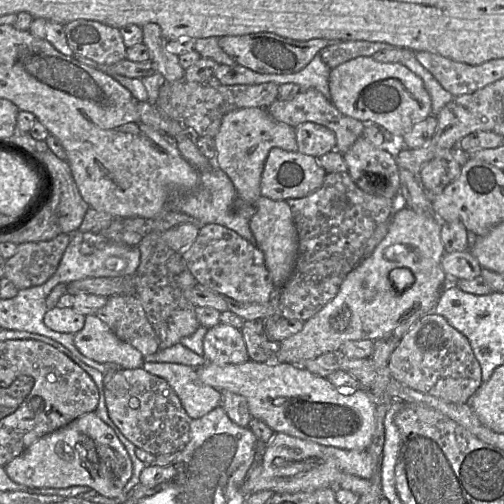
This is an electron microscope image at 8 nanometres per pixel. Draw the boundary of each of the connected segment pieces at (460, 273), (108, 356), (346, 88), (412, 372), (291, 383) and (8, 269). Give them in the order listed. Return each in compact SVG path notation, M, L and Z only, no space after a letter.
M469 250L444 253L441 260L446 274L444 288L456 286L459 279L472 280L481 274L482 267Z
M95 315L85 316L83 328L74 334L74 345L86 357L100 363L113 363L123 369L142 368L144 357L140 351L118 338Z
M357 57L330 70L329 100L344 115L361 122L372 121L395 137L403 138L412 127L431 116L431 99L420 77L401 63L380 63L372 57Z
M428 313L411 325L391 353L388 367L403 386L451 403L468 403L483 384L481 367L468 339L436 313Z
M248 360L242 364L217 365L206 363L196 368L199 380L218 391L228 390L243 396L252 418L265 423L275 433L284 433L302 440L346 450L364 451L371 444L375 430L376 400L368 389L340 390L327 378L310 373L303 365Z
M60 233L42 242L27 242L17 246L15 254L3 263L4 276L18 290L39 286L56 272L71 235Z

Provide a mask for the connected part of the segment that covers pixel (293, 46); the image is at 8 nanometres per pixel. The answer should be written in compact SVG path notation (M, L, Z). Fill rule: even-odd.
M255 33L241 36L218 37L222 50L237 64L261 74L293 74L302 70L326 46L342 43L316 38L309 41L296 41L274 33Z

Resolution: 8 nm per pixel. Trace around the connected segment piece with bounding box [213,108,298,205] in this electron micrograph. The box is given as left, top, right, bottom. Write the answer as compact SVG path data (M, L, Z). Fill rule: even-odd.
M241 108L228 112L213 138L216 146L215 164L232 181L237 199L254 205L260 198L260 182L264 164L272 148L297 152L295 128L275 120L267 108Z

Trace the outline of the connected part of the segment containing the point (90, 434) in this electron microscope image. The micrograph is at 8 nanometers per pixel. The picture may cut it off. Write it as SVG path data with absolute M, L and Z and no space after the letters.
M95 411L41 437L4 469L11 480L21 485L37 488L89 486L108 498L120 497L133 474L127 449Z

